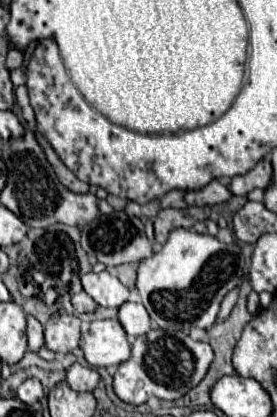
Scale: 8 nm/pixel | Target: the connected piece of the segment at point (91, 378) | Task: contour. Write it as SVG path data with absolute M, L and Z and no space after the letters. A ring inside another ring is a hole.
M74 363L66 371L66 383L74 391L94 391L94 387L98 385L98 381L100 381L98 371L92 369L92 367L84 367L80 363Z

